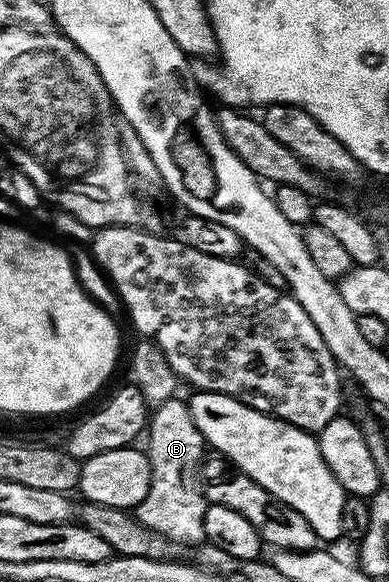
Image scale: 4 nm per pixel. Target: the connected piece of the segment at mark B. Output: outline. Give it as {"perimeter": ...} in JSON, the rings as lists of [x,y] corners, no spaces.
{"perimeter":[[[171,399],[164,402],[153,410],[148,421],[148,437],[150,433],[150,490],[148,495],[138,506],[136,506],[136,516],[138,522],[160,535],[164,535],[169,541],[173,541],[175,546],[191,545],[197,547],[206,541],[204,535],[204,515],[206,514],[207,499],[200,484],[200,470],[204,464],[202,449],[207,448],[206,440],[202,437],[201,431],[196,427],[196,423],[190,414],[190,406],[185,400]]]}

